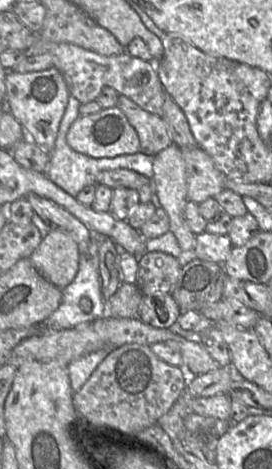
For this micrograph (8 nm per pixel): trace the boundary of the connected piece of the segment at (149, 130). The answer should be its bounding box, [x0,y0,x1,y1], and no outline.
[116,95,173,156]

